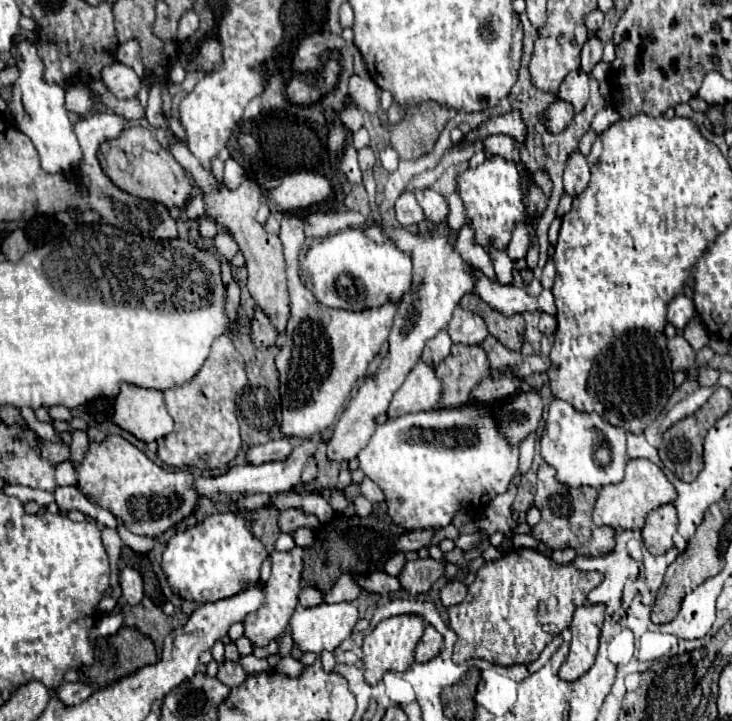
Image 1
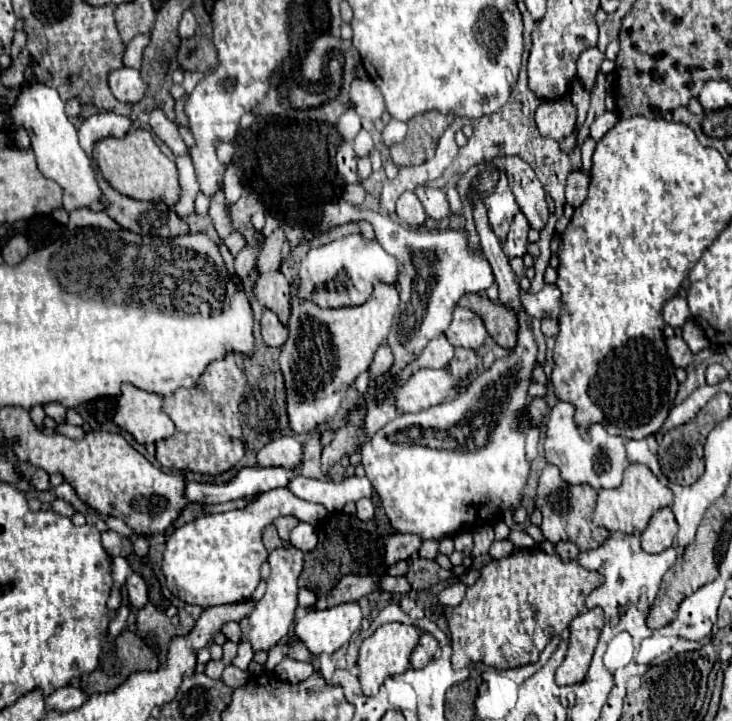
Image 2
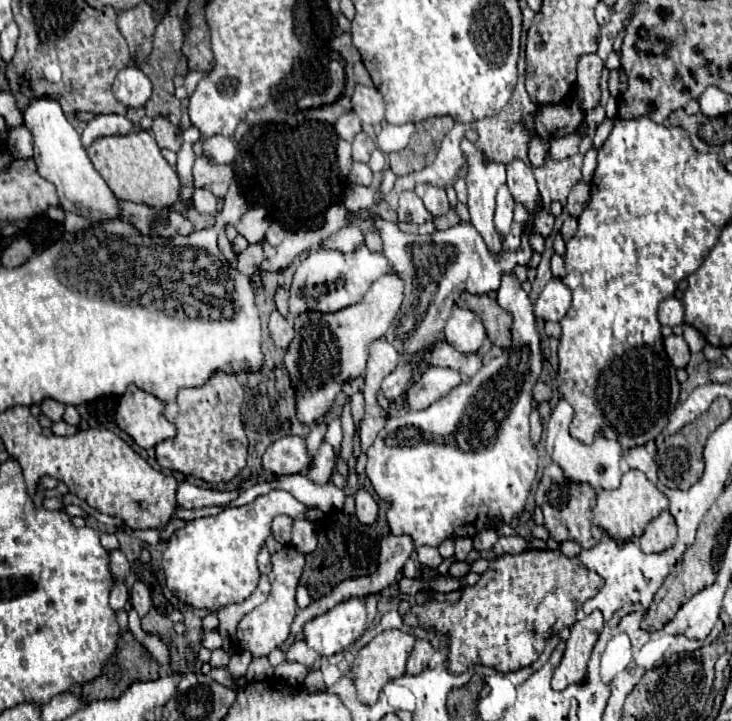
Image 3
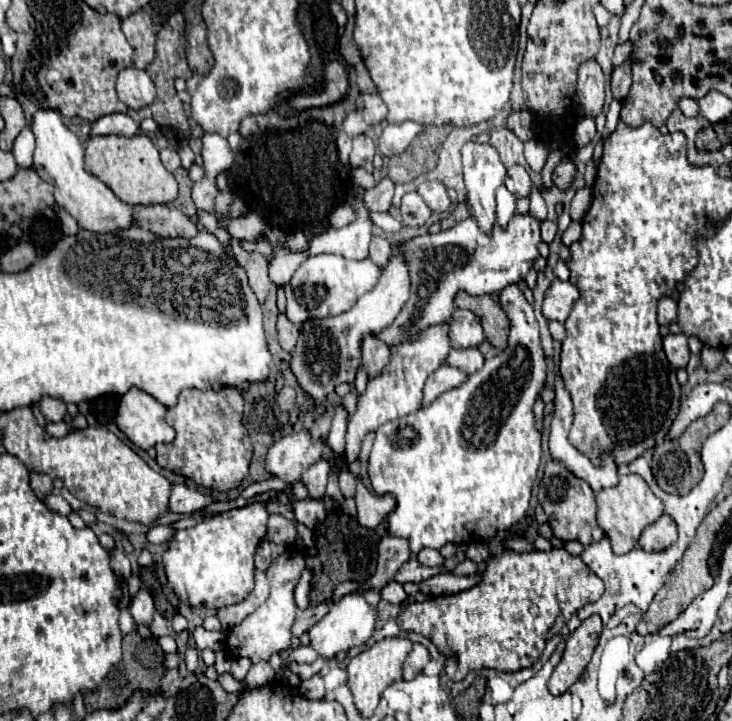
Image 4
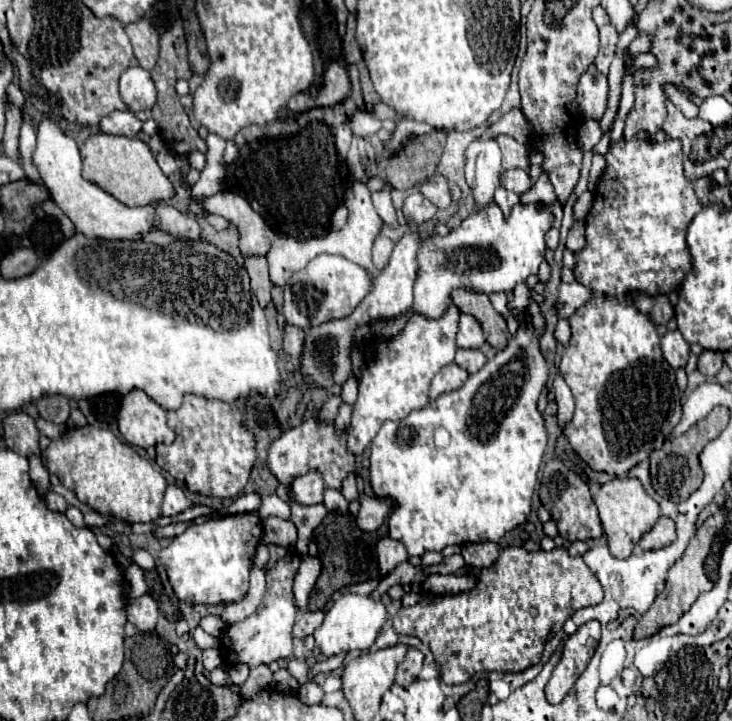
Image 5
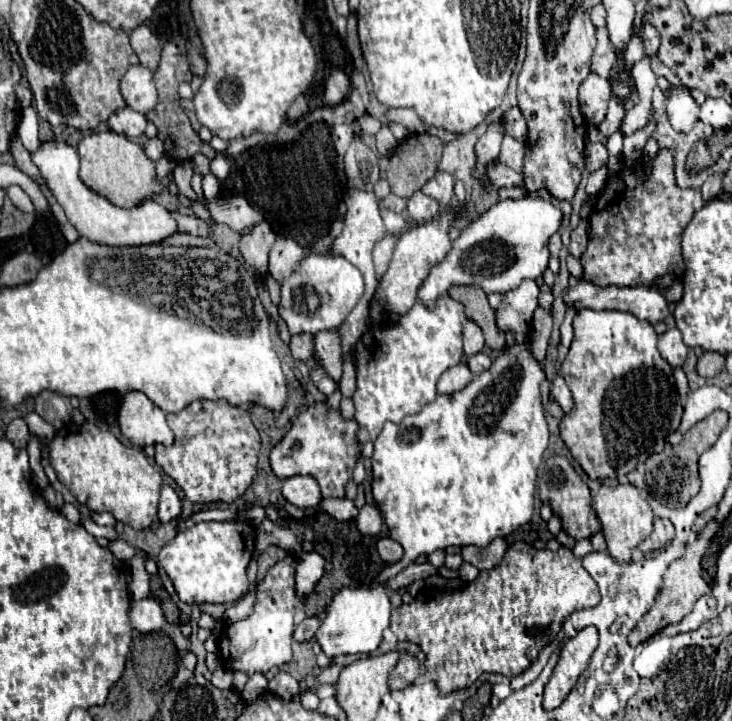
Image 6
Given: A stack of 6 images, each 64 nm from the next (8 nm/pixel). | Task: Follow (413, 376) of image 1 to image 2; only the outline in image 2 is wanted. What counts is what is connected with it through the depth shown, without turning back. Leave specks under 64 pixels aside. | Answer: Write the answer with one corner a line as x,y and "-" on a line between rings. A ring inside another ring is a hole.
420,368
396,390
396,408
400,412
420,412
442,404
452,394
454,386
456,380
452,380
446,370

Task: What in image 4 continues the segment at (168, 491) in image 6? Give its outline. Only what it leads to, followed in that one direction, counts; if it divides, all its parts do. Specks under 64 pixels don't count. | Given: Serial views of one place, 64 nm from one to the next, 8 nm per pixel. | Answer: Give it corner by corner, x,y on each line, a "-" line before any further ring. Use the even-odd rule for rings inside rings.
176,484
170,496
170,510
180,514
190,514
196,510
204,510
208,504
216,502
210,494
202,494
186,484

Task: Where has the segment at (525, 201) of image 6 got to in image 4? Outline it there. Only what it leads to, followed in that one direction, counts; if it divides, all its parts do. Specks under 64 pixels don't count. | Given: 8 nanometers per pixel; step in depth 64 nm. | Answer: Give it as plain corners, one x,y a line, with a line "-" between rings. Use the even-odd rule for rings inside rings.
514,214
506,230
494,224
490,234
480,232
476,220
466,218
448,230
440,230
438,234
414,236
410,240
392,244
392,256
398,254
400,248
404,250
412,282
410,298
396,316
396,320
384,332
380,332
378,338
392,346
412,342
426,328
448,322
448,316
454,310
454,296
460,290
476,292
476,296
482,296
496,294
504,286
520,282
532,268
538,256
540,242
540,220
532,218
530,214

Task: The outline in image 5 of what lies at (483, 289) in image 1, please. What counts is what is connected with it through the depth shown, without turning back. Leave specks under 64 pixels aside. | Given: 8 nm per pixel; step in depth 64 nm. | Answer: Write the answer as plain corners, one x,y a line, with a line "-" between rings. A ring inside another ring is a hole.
560,282
558,286
558,302
556,302
556,310
558,310
558,318
568,318
572,316
572,312
580,306
586,304
590,296
590,290
578,282
572,284
564,284

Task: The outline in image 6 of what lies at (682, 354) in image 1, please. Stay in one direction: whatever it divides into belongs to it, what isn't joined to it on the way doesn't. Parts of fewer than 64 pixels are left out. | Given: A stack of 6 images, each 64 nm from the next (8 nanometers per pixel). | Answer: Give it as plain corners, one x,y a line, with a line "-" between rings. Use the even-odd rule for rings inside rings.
678,328
666,330
660,338
658,338
658,350
660,354
668,360
668,364
672,368
678,368
684,364
686,354
688,354
688,346
682,342
682,334

